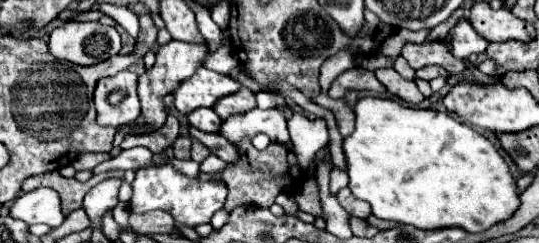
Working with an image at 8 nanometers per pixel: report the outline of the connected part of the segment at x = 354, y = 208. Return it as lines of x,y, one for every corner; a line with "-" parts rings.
347,187
341,189
341,191
337,193
337,201
339,201
339,205
341,205
351,217
367,219
367,217
371,215
371,207
369,207
369,203
361,201
361,199
355,199
353,193
351,193

